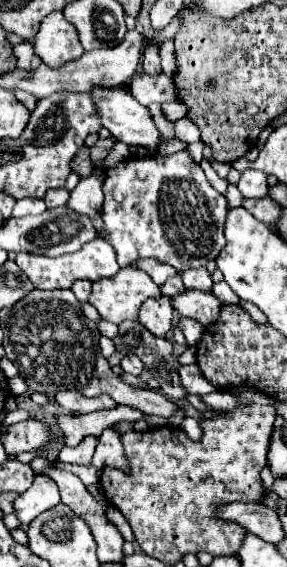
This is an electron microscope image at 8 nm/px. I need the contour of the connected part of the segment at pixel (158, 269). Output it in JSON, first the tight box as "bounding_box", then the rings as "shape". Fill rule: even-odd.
{"bounding_box":[136,259,178,285],"shape":[[[140,259],[136,265],[138,265],[142,271],[146,271],[146,273],[154,279],[154,283],[158,283],[158,285],[164,285],[168,277],[178,275],[178,271],[176,271],[174,267],[170,267],[168,263],[160,263],[160,261],[156,261],[156,259]]]}

